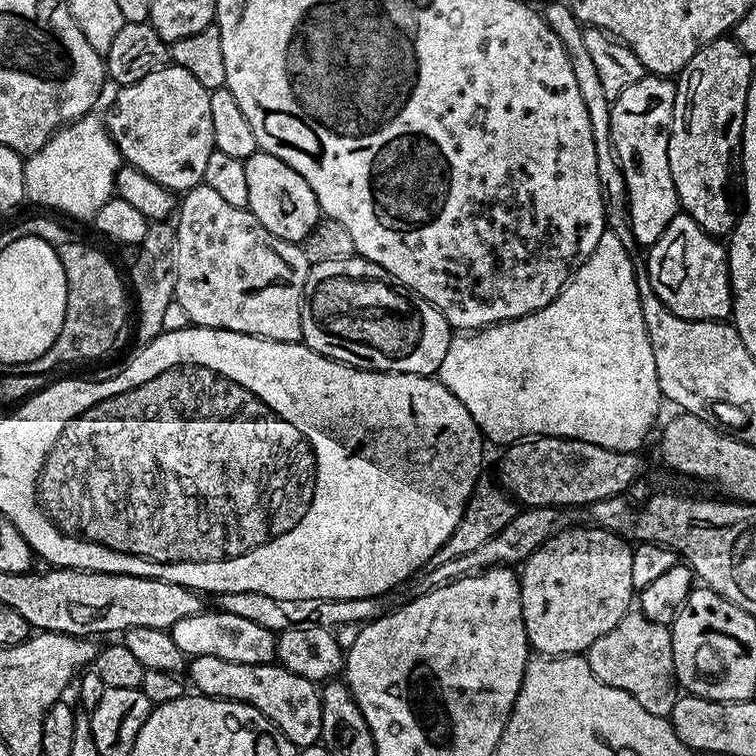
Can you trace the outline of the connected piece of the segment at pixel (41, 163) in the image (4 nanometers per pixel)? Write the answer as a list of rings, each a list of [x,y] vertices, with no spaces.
[[[89,114],[59,128],[46,142],[46,146],[42,146],[42,150],[24,160],[24,195],[29,201],[32,199],[44,208],[57,208],[68,216],[91,221],[98,214],[98,210],[102,210],[102,206],[106,206],[106,202],[113,199],[116,175],[121,163],[120,151],[112,141],[107,123],[101,117],[99,120],[96,114]]]

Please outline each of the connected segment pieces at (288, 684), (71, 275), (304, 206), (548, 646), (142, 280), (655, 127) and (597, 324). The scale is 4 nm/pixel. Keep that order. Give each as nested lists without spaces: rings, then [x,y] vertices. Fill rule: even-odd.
[[[209,656],[191,657],[186,676],[201,696],[215,696],[217,700],[237,700],[254,706],[297,750],[320,743],[322,734],[322,708],[320,688],[313,681],[298,678],[279,663],[243,664],[226,662]]]
[[[75,238],[56,248],[58,258],[62,262],[62,270],[66,274],[66,290],[68,305],[62,322],[62,330],[58,338],[37,360],[25,364],[11,365],[14,374],[30,374],[44,376],[63,364],[80,364],[83,360],[100,360],[108,356],[124,340],[124,331],[129,331],[128,308],[130,312],[130,296],[126,291],[126,280],[120,277],[116,264],[100,248],[92,244],[83,244]]]
[[[256,151],[249,160],[244,161],[246,166],[246,187],[250,193],[248,211],[254,213],[258,222],[283,240],[303,242],[311,230],[322,219],[320,203],[310,190],[306,178],[298,174],[298,170],[290,170],[282,158],[274,158],[269,152]]]
[[[595,526],[580,527],[563,528],[560,532],[554,534],[541,548],[534,550],[530,554],[530,558],[525,560],[519,569],[518,579],[520,581],[520,601],[522,602],[522,622],[526,626],[528,643],[533,653],[542,656],[575,656],[587,653],[588,647],[594,642],[598,642],[598,638],[602,638],[602,634],[607,634],[610,630],[614,630],[614,626],[618,626],[618,622],[622,622],[622,618],[633,607],[634,589],[630,582],[630,558],[632,557],[633,545],[623,535],[607,532],[605,528]]]
[[[172,222],[149,223],[148,229],[146,230],[146,238],[142,238],[142,242],[139,244],[137,252],[140,252],[140,253],[137,254],[136,261],[134,261],[132,264],[132,280],[130,276],[130,288],[131,288],[131,291],[134,293],[135,311],[136,311],[136,308],[138,311],[140,311],[140,321],[138,321],[137,324],[135,321],[134,332],[136,328],[136,340],[138,342],[137,345],[143,346],[145,344],[149,344],[150,341],[152,341],[152,339],[155,338],[155,336],[159,336],[160,333],[164,331],[164,328],[162,326],[162,318],[165,317],[166,306],[170,305],[170,303],[174,300],[174,297],[176,295],[176,226],[175,226],[175,223],[172,223]]]
[[[646,74],[634,86],[626,86],[612,100],[612,146],[628,191],[628,220],[637,245],[651,246],[662,238],[662,230],[681,211],[680,199],[670,178],[668,135],[674,118],[676,85],[663,76]]]
[[[605,230],[602,238],[598,238],[598,246],[594,246],[594,254],[582,262],[582,266],[568,279],[564,289],[561,290],[542,310],[526,314],[517,320],[503,320],[500,324],[491,324],[488,328],[469,331],[467,334],[453,335],[450,346],[446,350],[446,358],[442,358],[442,366],[438,373],[441,384],[470,410],[470,418],[484,435],[485,441],[492,440],[499,446],[516,443],[521,438],[533,436],[565,436],[571,440],[594,442],[594,446],[606,446],[606,450],[619,452],[639,453],[656,415],[660,412],[662,397],[658,386],[658,374],[654,370],[654,350],[650,346],[650,338],[646,334],[646,322],[642,318],[642,302],[638,294],[638,285],[635,281],[633,253],[617,240],[614,233]]]

